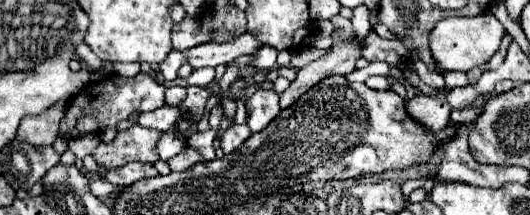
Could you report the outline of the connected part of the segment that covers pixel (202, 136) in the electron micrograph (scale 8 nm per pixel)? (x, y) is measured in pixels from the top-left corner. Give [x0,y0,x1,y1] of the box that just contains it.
[187,127,219,161]

